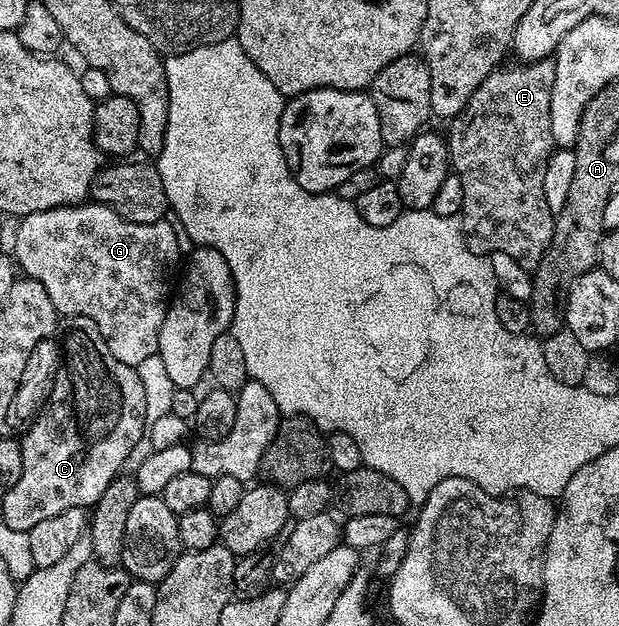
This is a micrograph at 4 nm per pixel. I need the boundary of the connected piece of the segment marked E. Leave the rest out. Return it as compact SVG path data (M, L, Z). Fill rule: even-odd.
M550 58L547 60L513 62L510 68L505 67L498 66L491 75L483 78L479 90L475 90L475 94L471 94L469 105L459 115L452 117L450 124L453 125L450 126L449 132L447 131L449 162L452 171L463 182L463 206L461 207L460 215L461 227L465 230L465 239L470 250L482 254L491 252L511 254L511 258L515 258L515 262L519 262L519 266L533 270L536 269L538 262L549 248L549 243L553 237L553 221L555 219L551 206L547 206L547 197L543 194L543 174L547 170L547 162L551 158L551 154L555 151L553 135L551 134L551 86L555 86L555 62Z

